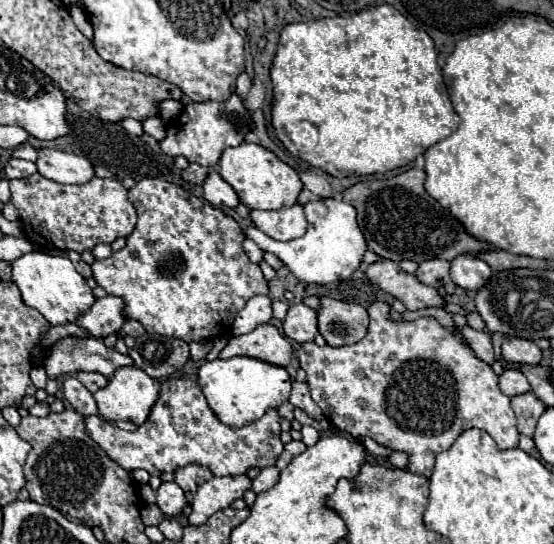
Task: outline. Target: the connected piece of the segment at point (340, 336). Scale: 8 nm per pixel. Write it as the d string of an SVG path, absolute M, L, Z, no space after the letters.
M328 296L320 298L318 330L332 348L356 344L366 336L368 312L360 304L340 302Z

